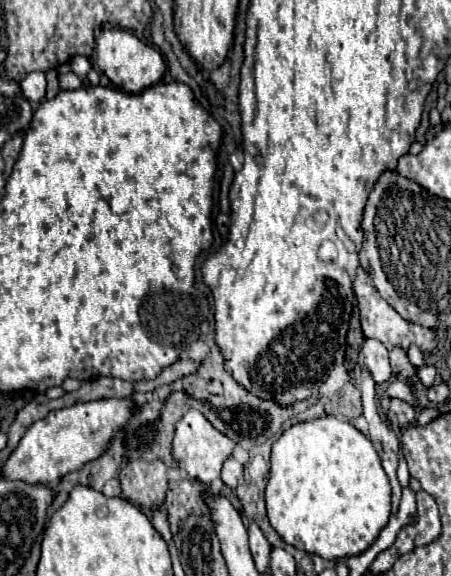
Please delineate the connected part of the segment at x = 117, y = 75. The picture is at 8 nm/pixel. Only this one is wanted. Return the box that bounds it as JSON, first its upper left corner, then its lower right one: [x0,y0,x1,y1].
[97,29,165,93]

